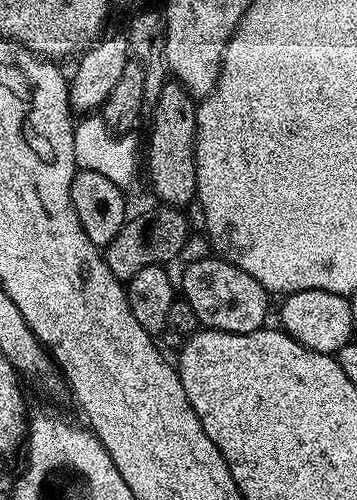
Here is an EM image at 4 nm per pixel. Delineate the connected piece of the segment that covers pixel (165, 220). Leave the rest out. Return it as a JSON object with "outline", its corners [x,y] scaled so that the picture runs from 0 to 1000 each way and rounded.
{"outline":[[[437,410],[437,420],[412,420],[403,428],[359,434],[356,444],[328,464],[328,472],[286,502],[289,518],[305,528],[305,544],[328,552],[333,562],[353,568],[367,562],[395,536],[420,532],[465,534],[468,524],[499,518],[524,486],[524,436],[510,418],[485,412]]]}

